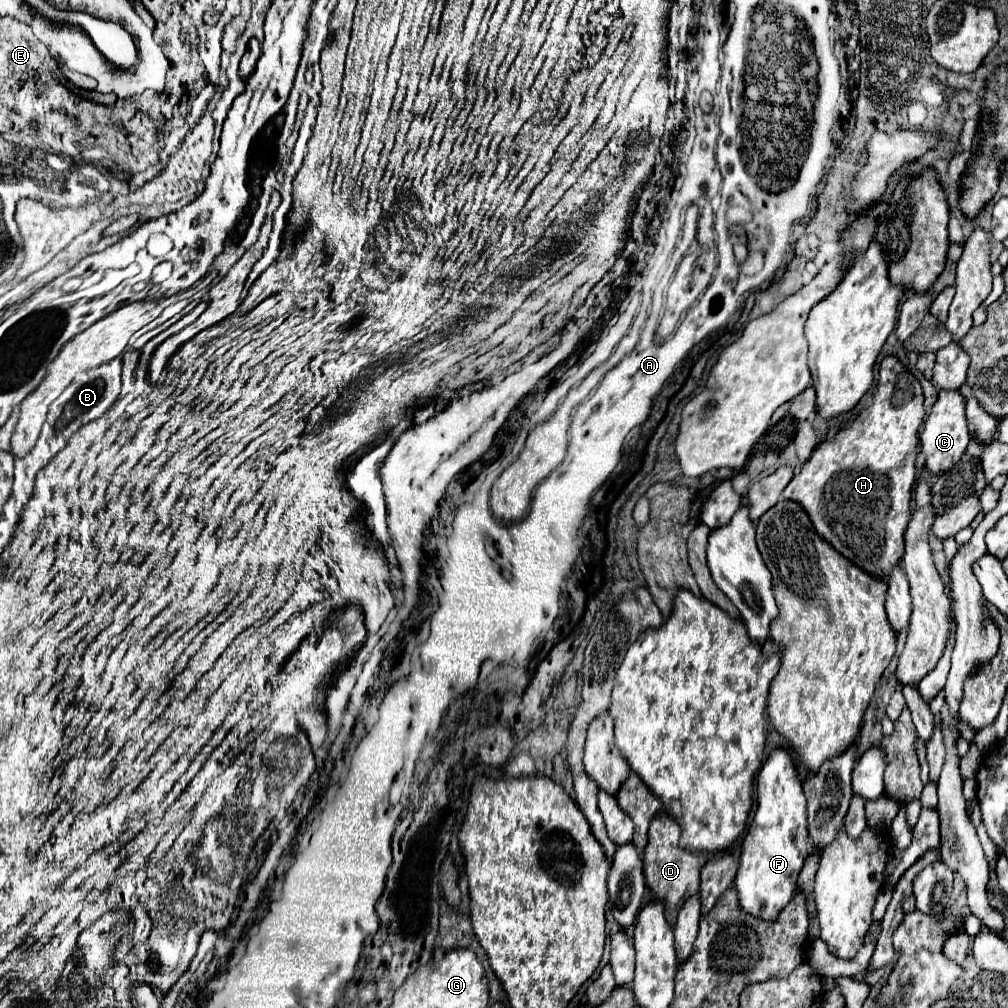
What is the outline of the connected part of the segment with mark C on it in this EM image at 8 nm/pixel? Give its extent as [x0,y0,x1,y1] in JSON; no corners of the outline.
[919,390,971,474]

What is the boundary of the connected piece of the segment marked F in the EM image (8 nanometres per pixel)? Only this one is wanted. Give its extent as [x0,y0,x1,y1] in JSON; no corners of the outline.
[735,748,811,920]

